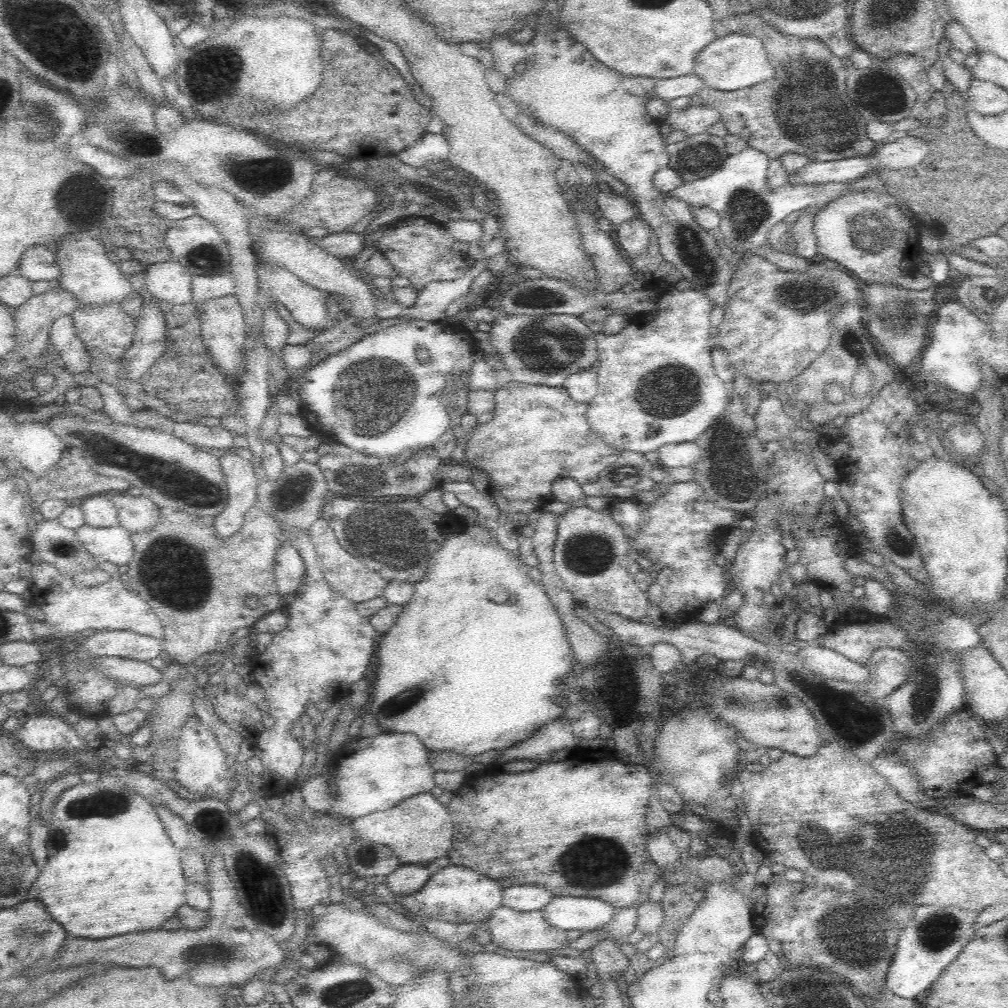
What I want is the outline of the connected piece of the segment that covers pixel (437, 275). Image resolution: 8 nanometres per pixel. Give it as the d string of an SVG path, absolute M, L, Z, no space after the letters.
M410 215L400 217L386 226L381 237L375 238L377 250L392 263L398 275L410 280L410 285L416 290L422 290L429 282L444 282L464 276L469 269L466 264L466 255L452 250L452 245L457 240L433 218Z

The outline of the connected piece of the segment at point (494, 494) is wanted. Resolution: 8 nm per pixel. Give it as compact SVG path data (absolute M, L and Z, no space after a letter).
M512 380L498 386L494 396L494 418L478 424L465 438L463 463L487 474L488 492L500 514L507 516L507 519L520 525L528 523L532 511L541 511L540 506L544 506L544 502L553 500L552 483L557 478L570 477L584 485L596 481L604 468L618 462L620 450L592 432L586 418L588 405L572 401L570 393L563 386L529 385Z

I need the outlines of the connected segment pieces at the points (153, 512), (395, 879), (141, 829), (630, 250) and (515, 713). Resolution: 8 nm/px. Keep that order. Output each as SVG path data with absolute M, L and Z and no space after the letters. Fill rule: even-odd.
M114 492L109 499L116 507L118 524L130 534L150 530L159 521L160 507L144 495Z
M401 864L386 876L385 883L395 895L408 896L420 890L432 875L432 867L415 864Z
M102 772L98 776L96 782L92 784L76 784L72 788L67 788L60 794L58 802L52 813L52 822L48 825L48 862L44 864L44 868L40 870L40 876L36 880L36 884L32 888L38 890L38 900L48 908L48 912L52 914L52 918L62 924L66 928L66 932L70 936L80 936L80 938L110 938L116 934L128 934L128 932L142 932L142 930L154 930L158 926L162 926L170 916L176 914L184 904L187 904L184 890L186 890L186 878L182 874L180 868L180 856L174 850L171 838L166 836L163 824L157 815L155 805L147 798L132 792L128 785L120 776Z
M638 214L622 222L614 233L616 244L622 246L624 254L630 259L640 257L647 252L650 236L653 236L649 224Z
M467 526L458 533L445 534L444 542L441 542L440 548L428 559L426 574L420 582L413 585L414 591L412 599L402 606L399 618L396 623L381 636L378 646L378 672L376 672L376 684L372 690L372 704L370 704L370 714L378 722L382 732L412 732L416 734L423 745L428 750L438 750L440 752L456 752L464 756L476 756L487 750L504 750L510 748L517 742L533 736L542 726L549 722L560 719L565 713L571 712L570 709L560 707L552 702L552 695L558 693L557 685L572 672L574 664L574 654L570 648L570 642L566 640L564 626L556 607L550 602L548 592L544 590L541 582L534 582L525 570L525 565L521 562L519 553L512 552L496 540L494 542L480 542L476 540L475 534L472 534ZM496 586L496 590L508 590L516 600L512 604L494 604L486 592Z

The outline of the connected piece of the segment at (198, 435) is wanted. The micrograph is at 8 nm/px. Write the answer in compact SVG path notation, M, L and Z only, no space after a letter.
M177 420L165 422L165 426L172 435L184 439L188 444L197 448L218 448L218 450L231 450L234 448L235 431L229 431L218 426L206 426L192 420Z

